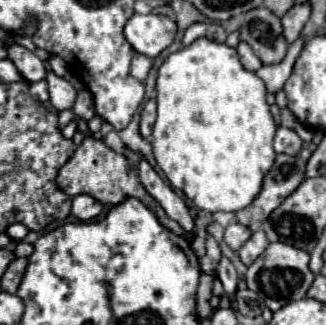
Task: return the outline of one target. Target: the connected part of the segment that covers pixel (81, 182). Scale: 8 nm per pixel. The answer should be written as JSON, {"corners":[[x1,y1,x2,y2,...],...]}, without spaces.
{"corners":[[92,135,86,137,86,139,78,145,78,149,74,151,74,155,72,155,72,157,66,161,66,165,58,171,56,185,58,185,58,189,62,189,62,191,64,191,66,195,70,195,70,197,76,197,76,195,86,193,86,195,90,195,90,197,94,197,96,201,106,203,106,205,118,205,118,203,126,201,126,197,138,195,138,199,140,199,150,211,156,213,158,221,160,221,166,229,170,229,170,231,176,233,176,235,182,235,182,233,184,233,184,229,182,229,176,221,168,219,168,215,164,213,164,209,146,193,146,189,144,189,144,187,140,185,140,181,138,181,138,173,128,165,126,157,120,155,120,153,116,153,116,151,112,151,110,147,106,147,102,141,94,139]]}

